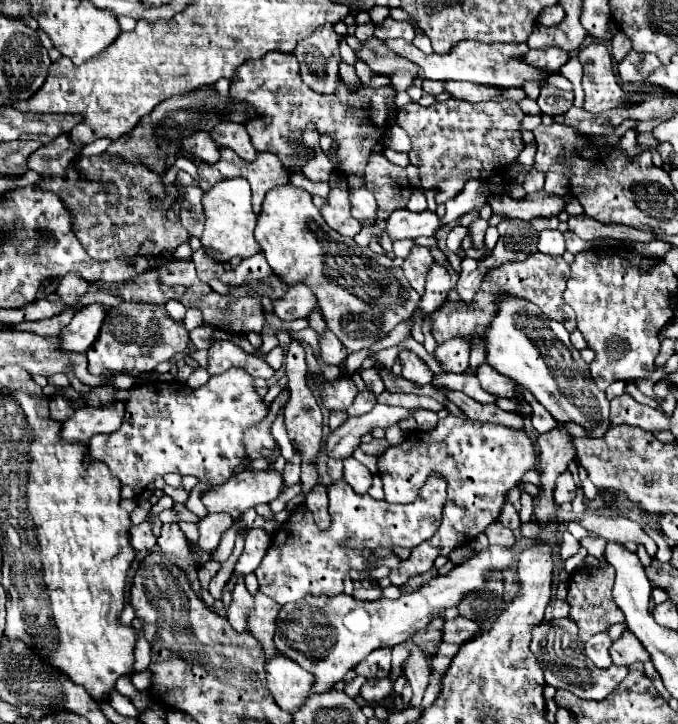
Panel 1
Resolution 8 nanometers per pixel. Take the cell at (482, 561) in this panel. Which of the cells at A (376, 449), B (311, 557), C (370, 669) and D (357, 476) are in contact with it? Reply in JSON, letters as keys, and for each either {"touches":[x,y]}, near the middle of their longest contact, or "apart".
{"A":"apart","B":{"touches":[312,595]},"C":{"touches":[370,652]},"D":"apart"}

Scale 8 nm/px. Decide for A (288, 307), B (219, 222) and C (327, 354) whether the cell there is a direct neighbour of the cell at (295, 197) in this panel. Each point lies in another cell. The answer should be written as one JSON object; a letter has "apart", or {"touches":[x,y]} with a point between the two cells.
{"A":{"touches":[309,290]},"B":{"touches":[253,233]},"C":{"touches":[339,340]}}

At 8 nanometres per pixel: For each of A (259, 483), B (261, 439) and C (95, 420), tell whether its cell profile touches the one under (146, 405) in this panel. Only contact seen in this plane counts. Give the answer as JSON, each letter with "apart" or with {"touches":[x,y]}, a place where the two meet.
{"A":{"touches":[224,482]},"B":{"touches":[250,427]},"C":{"touches":[111,431]}}

